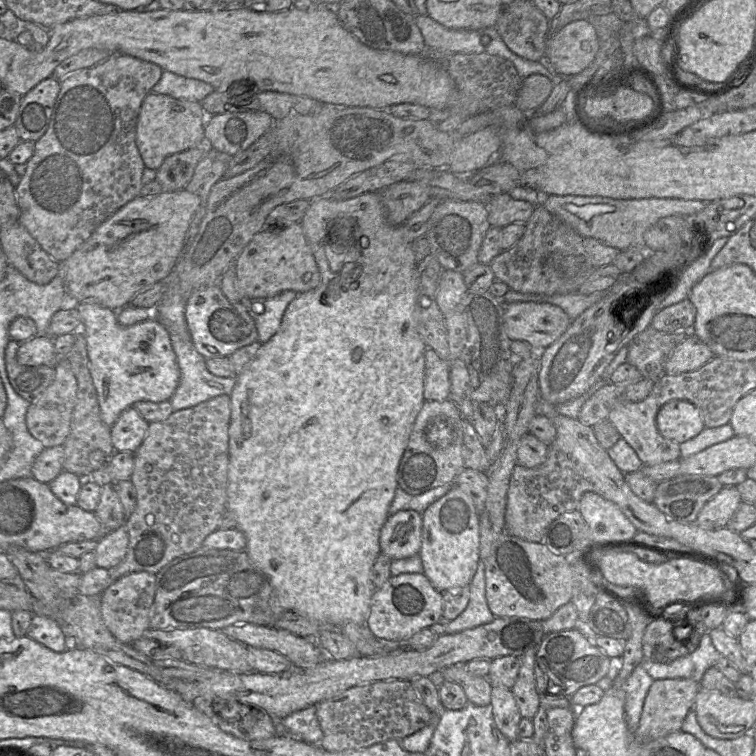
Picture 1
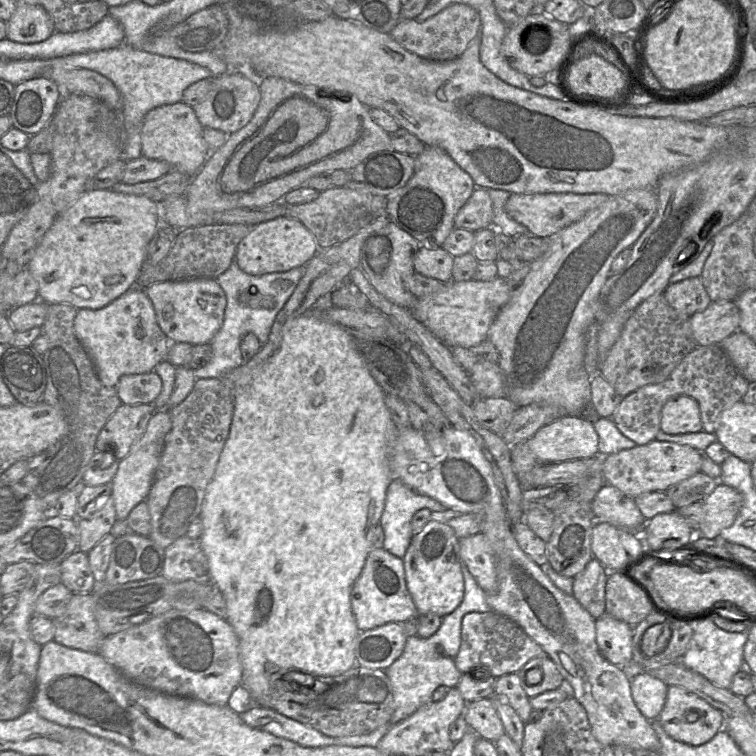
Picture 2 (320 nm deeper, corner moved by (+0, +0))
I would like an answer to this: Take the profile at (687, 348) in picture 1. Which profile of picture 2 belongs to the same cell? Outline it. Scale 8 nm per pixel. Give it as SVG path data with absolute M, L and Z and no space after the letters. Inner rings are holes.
M734 300L711 302L705 310L690 317L697 346L719 345L738 330L739 324L740 312Z

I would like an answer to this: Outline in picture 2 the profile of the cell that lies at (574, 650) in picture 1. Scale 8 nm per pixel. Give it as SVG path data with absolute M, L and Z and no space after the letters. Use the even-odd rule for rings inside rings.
M548 656L531 659L517 673L529 698L559 688L564 679Z

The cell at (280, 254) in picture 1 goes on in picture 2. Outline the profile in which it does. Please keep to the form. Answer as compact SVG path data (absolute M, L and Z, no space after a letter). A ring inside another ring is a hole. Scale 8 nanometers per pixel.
M279 216L253 226L239 242L234 258L245 273L259 276L305 266L318 249L313 234L299 220Z

